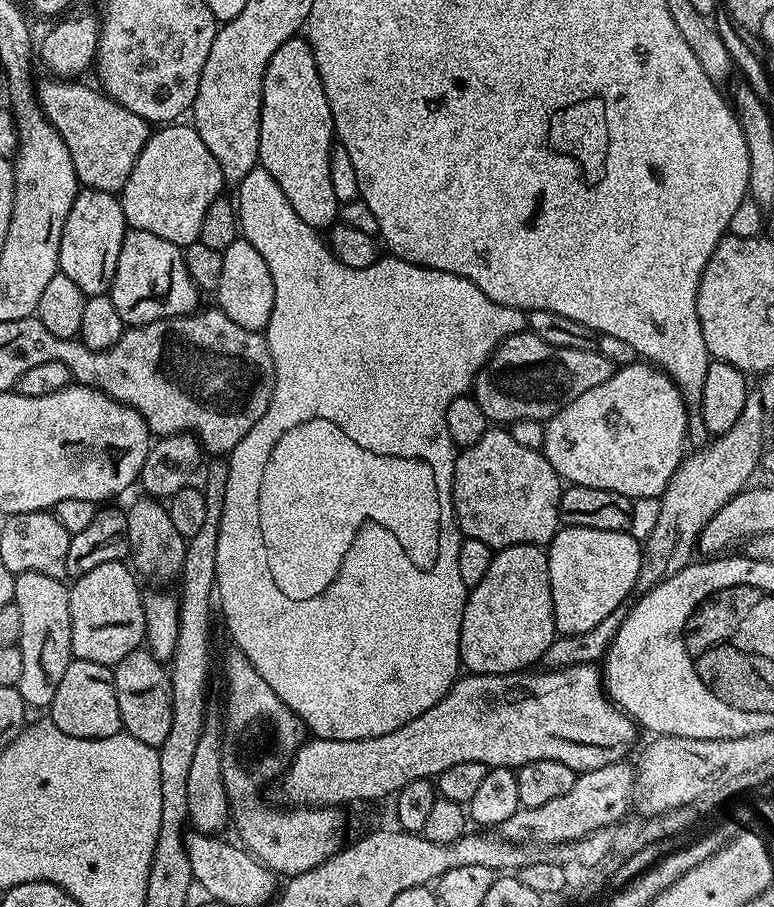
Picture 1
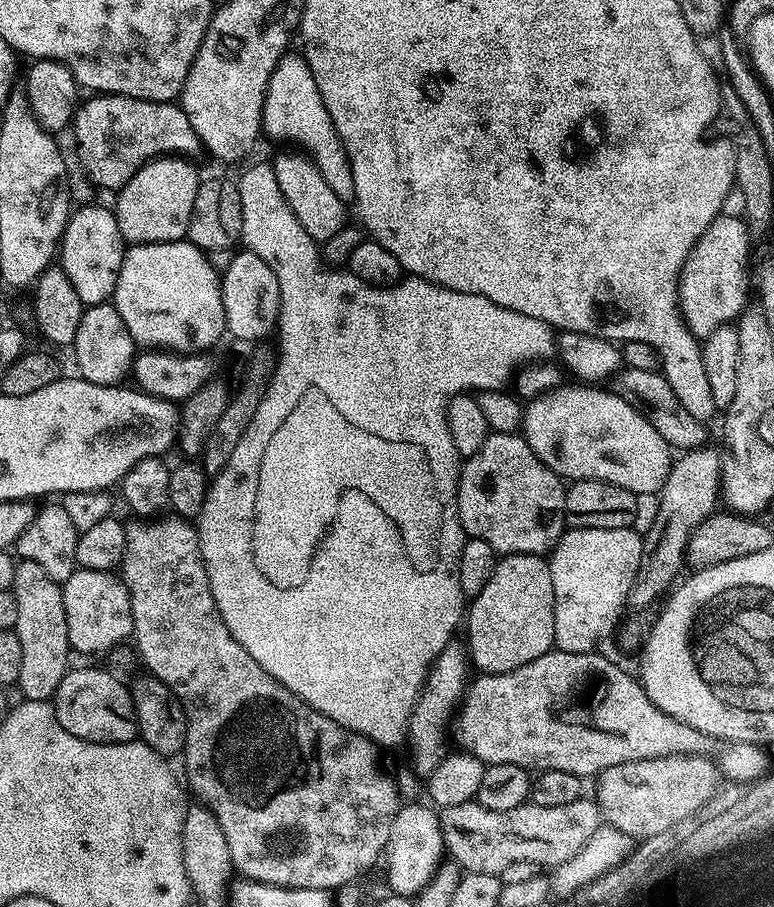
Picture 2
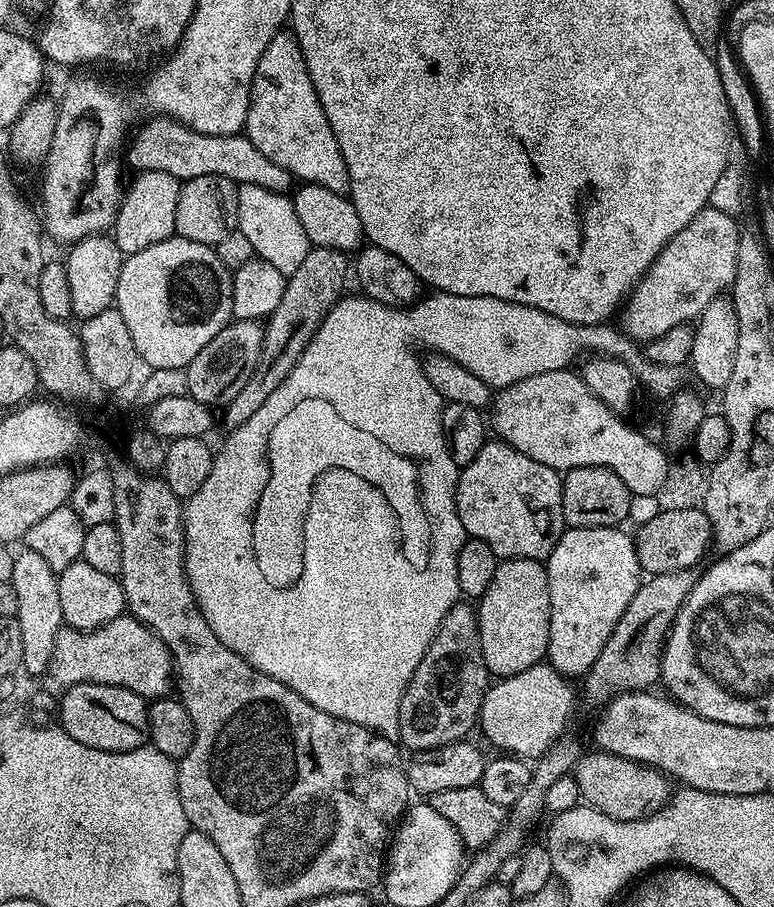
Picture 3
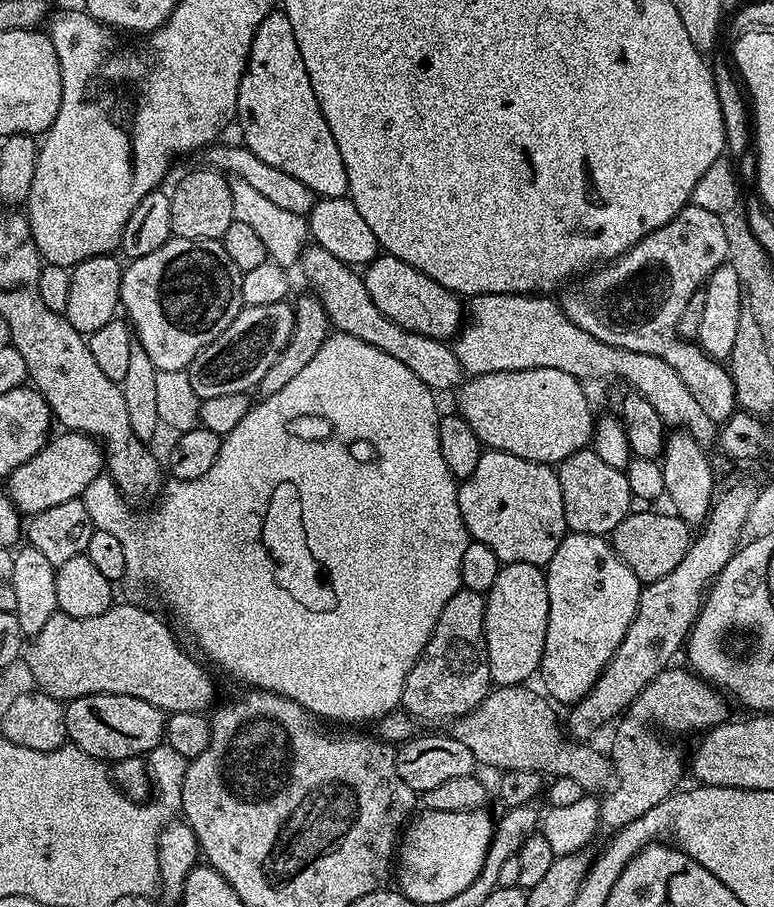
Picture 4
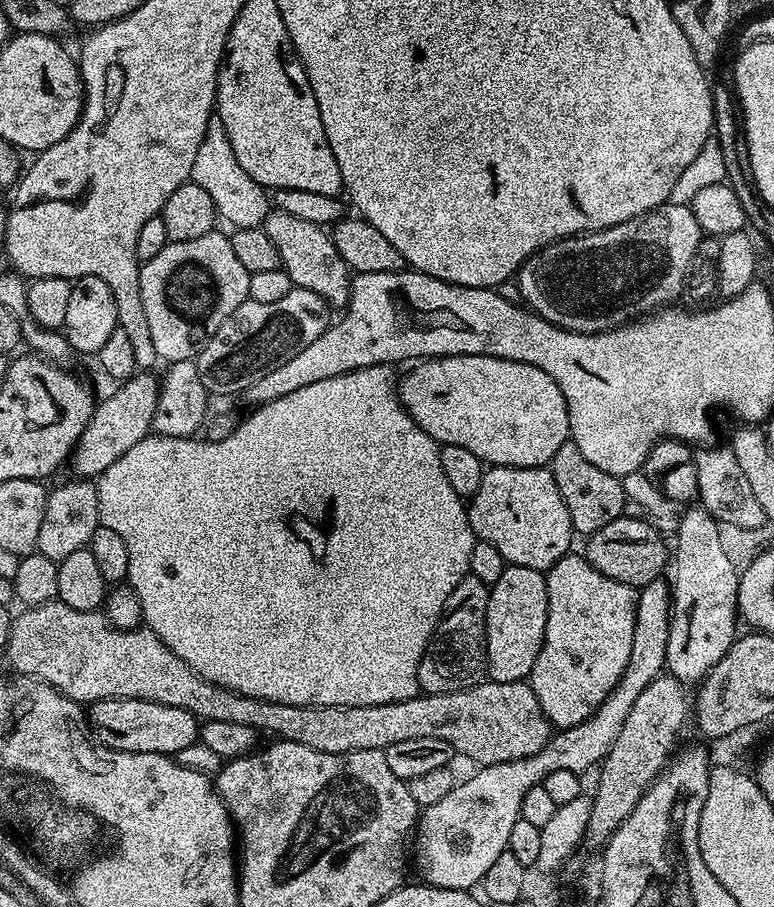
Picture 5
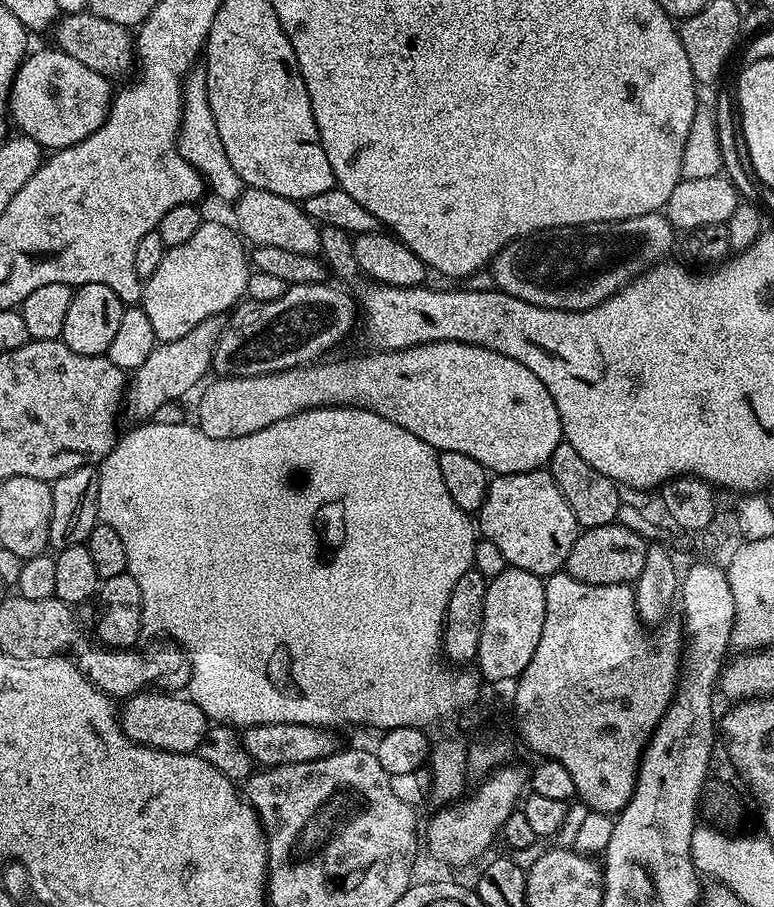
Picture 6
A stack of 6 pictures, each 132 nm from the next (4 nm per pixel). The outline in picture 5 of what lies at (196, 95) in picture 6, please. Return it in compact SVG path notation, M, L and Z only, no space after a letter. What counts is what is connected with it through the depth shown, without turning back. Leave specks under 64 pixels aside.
M213 118L206 126L206 134L202 138L202 146L198 146L198 154L194 154L191 183L202 186L210 198L214 198L217 217L233 229L258 228L270 211L270 196L263 186L254 182L242 166L238 166L238 158L234 158L234 149L230 146L230 138L226 138L226 130L218 118Z

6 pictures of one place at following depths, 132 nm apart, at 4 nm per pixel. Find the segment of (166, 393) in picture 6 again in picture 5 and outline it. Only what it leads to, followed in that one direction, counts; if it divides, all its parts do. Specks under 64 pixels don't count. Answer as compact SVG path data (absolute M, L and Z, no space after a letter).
M148 370L137 371L129 380L117 383L113 387L116 389L97 403L70 457L70 468L72 464L77 477L100 477L110 466L114 466L114 462L118 462L118 458L122 458L122 454L126 454L126 450L130 450L130 446L138 446L138 442L153 431L152 419L158 406L160 380L152 375Z

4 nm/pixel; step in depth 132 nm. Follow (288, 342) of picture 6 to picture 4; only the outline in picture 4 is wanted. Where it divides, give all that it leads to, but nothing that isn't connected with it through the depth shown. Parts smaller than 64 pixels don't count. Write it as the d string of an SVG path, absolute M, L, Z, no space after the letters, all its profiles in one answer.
M288 300L270 306L241 307L234 322L230 322L214 342L206 345L186 369L198 400L218 398L222 394L251 393L288 345L294 324L292 309Z

